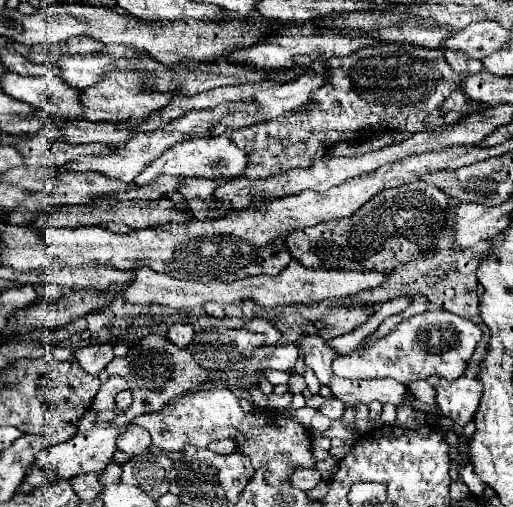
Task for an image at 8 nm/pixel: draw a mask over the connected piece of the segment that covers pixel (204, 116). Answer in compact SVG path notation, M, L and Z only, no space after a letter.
M242 101L226 102L209 110L194 110L188 112L183 117L173 120L152 132L169 133L169 131L179 131L181 133L195 132L200 136L205 135L211 127L213 127L218 118L222 114L231 113L234 111L242 111L242 113L256 113L254 105L246 105Z

